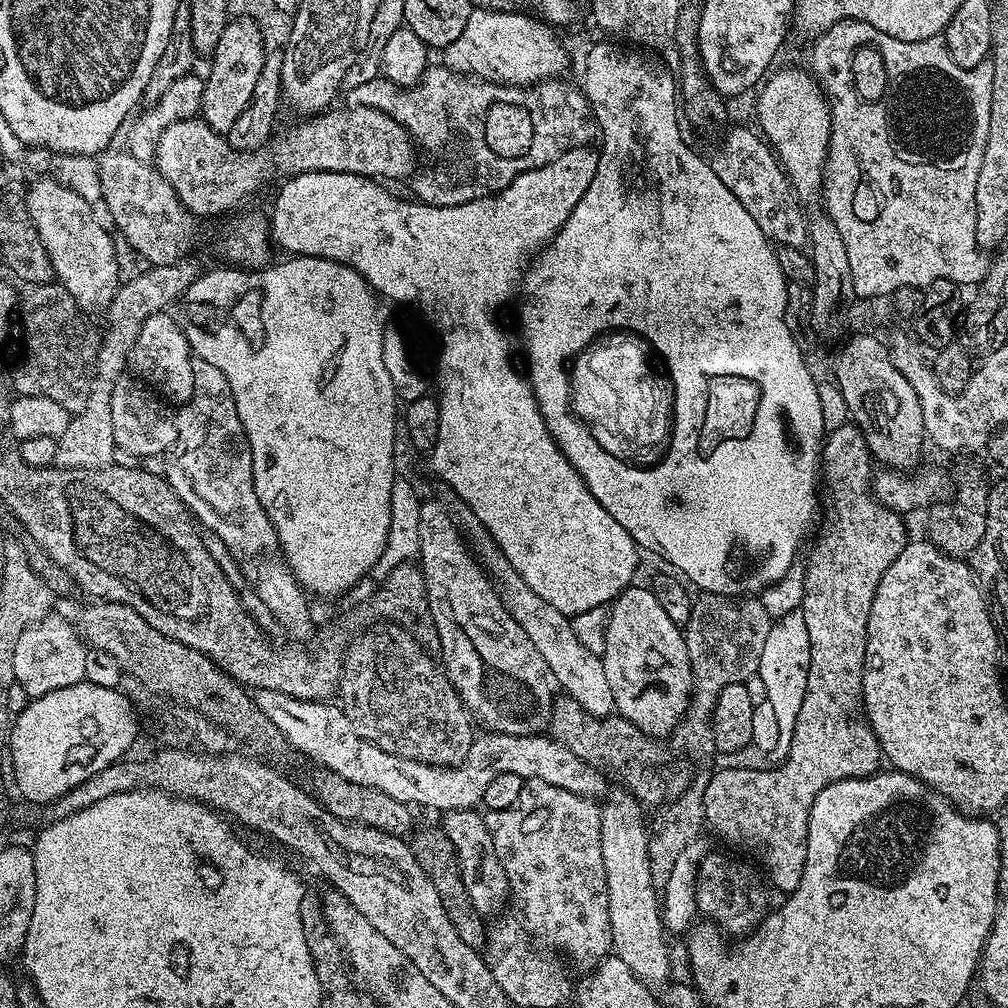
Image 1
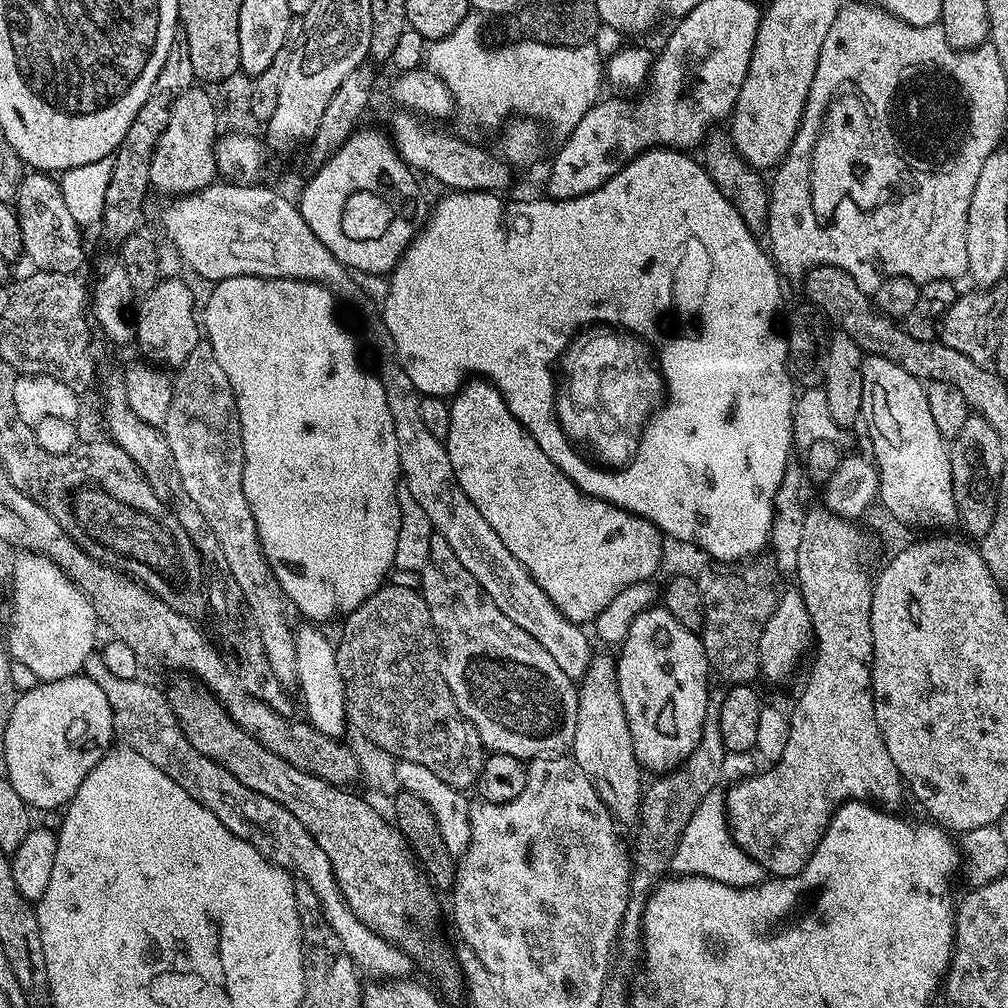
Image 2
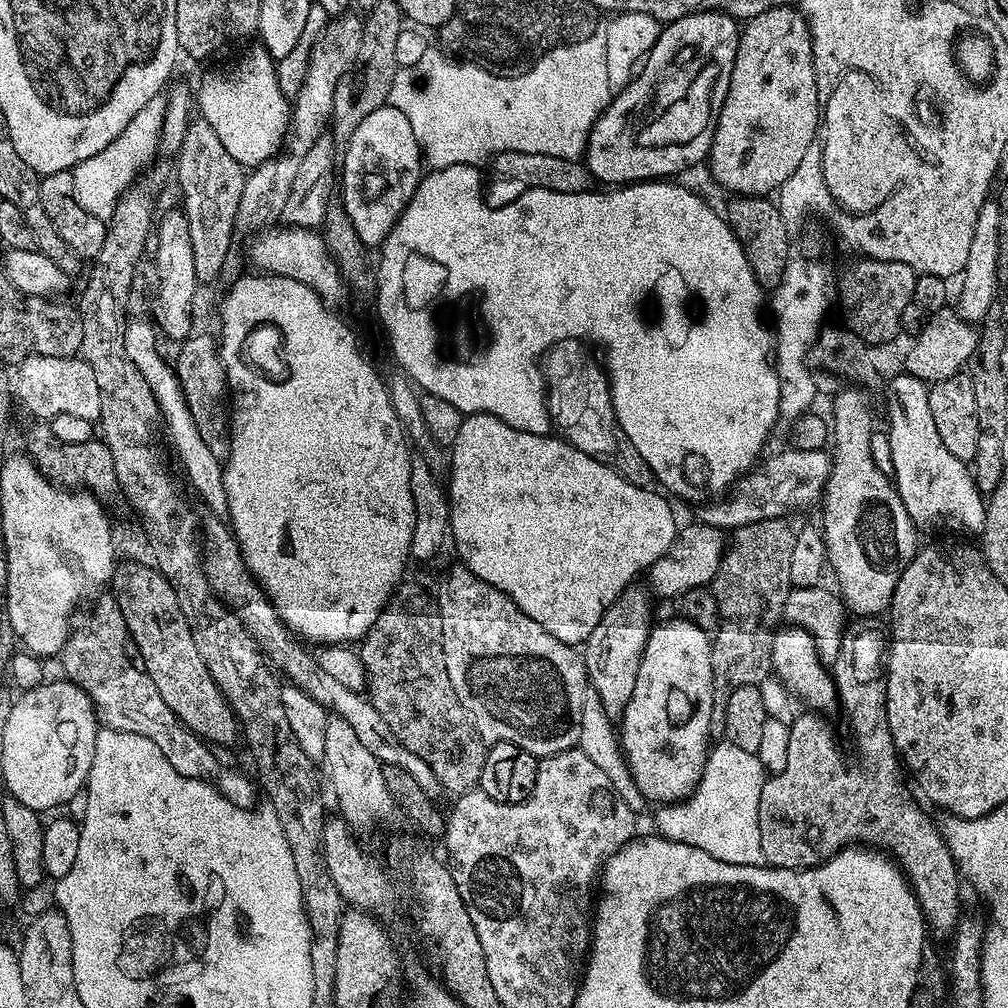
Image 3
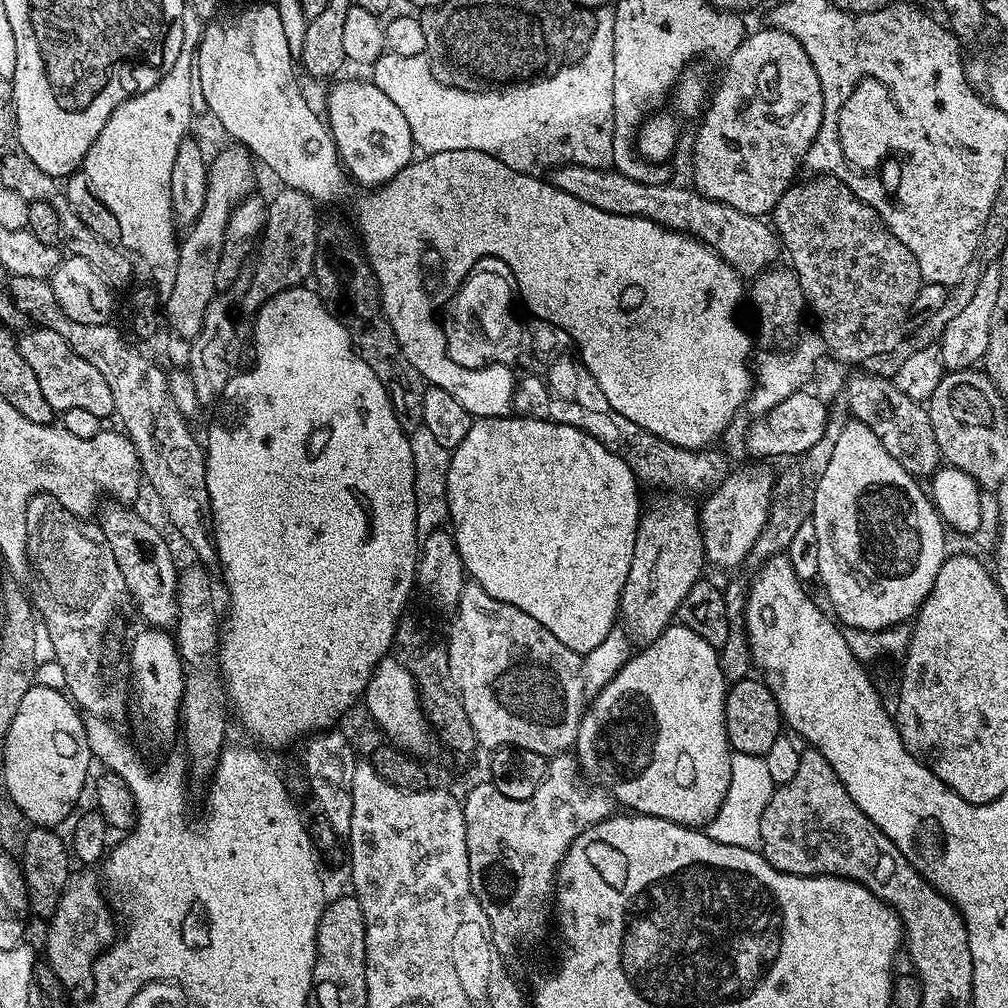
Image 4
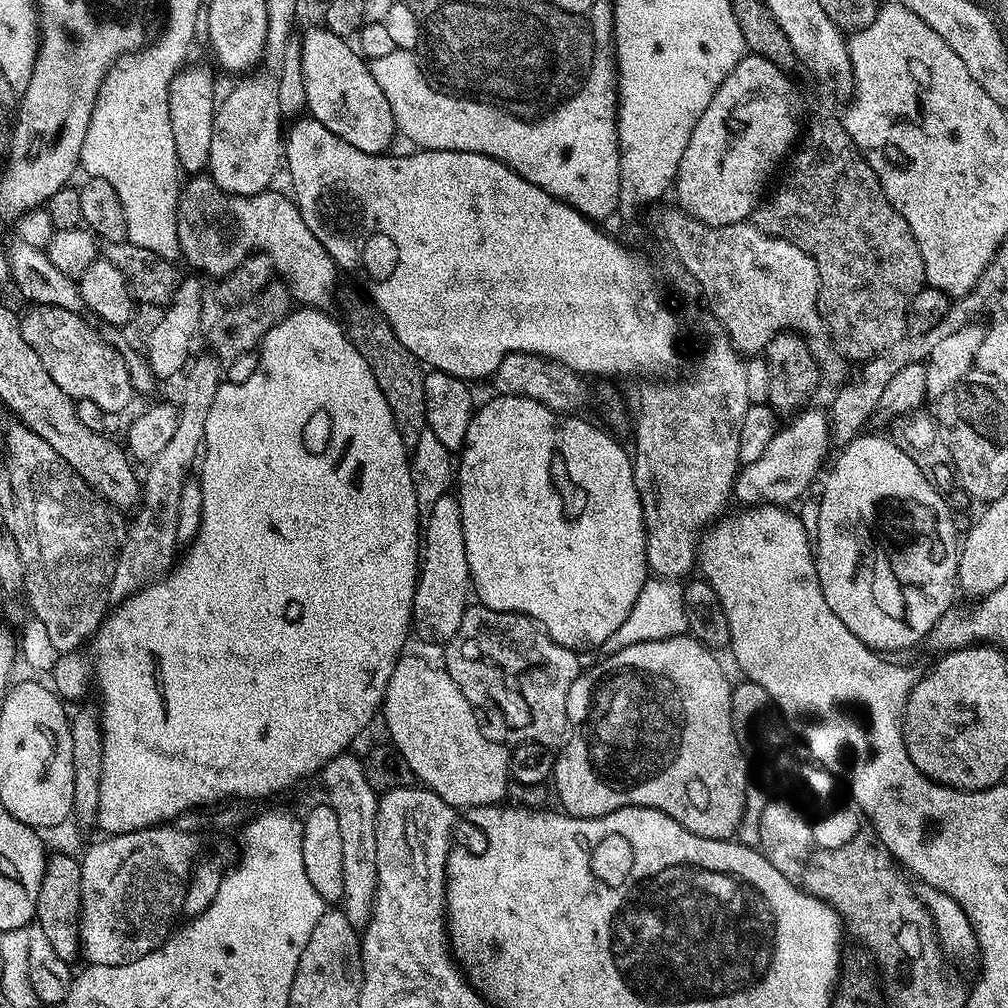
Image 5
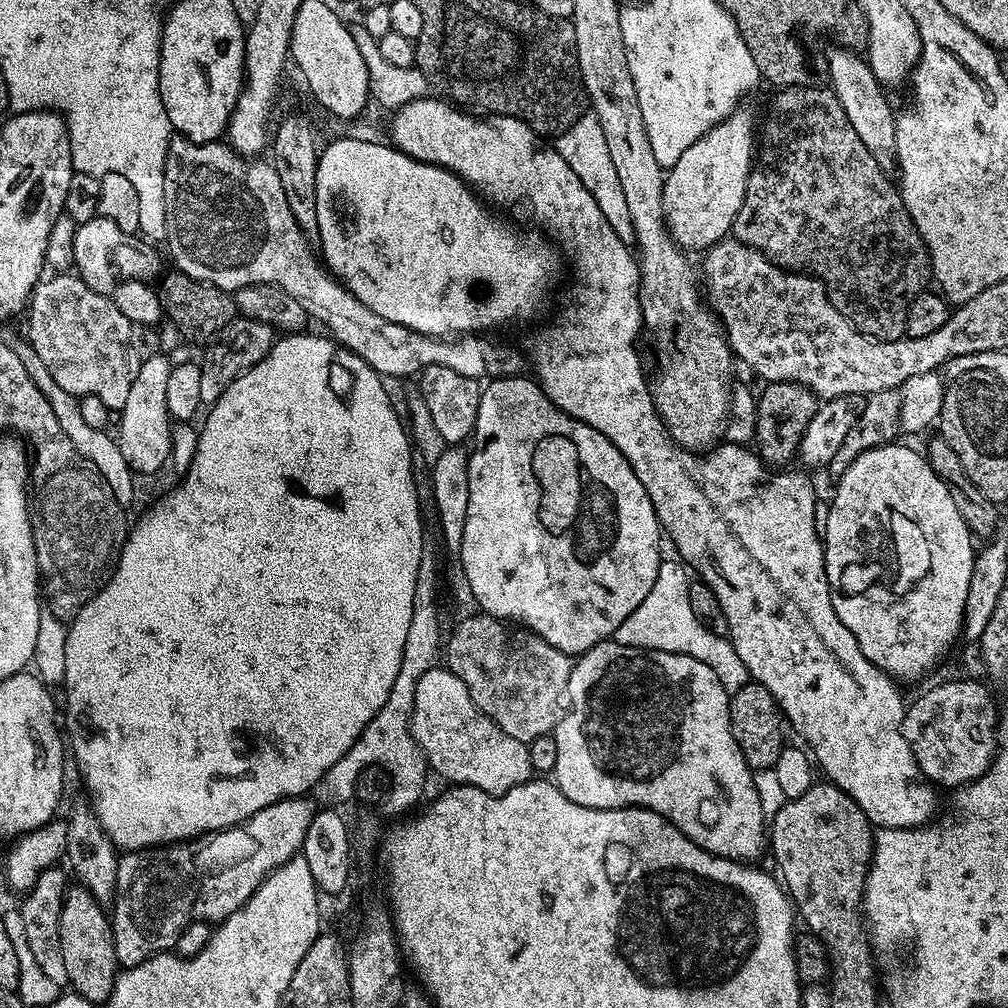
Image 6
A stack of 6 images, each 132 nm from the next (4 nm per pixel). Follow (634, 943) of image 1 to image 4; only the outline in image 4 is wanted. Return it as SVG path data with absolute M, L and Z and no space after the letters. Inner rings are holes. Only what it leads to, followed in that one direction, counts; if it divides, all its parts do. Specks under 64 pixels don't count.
M688 498L660 500L656 508L643 513L634 538L634 558L630 558L630 574L620 595L620 615L623 627L637 645L654 642L673 623L678 606L690 586L702 578L706 559L700 535L698 508Z

